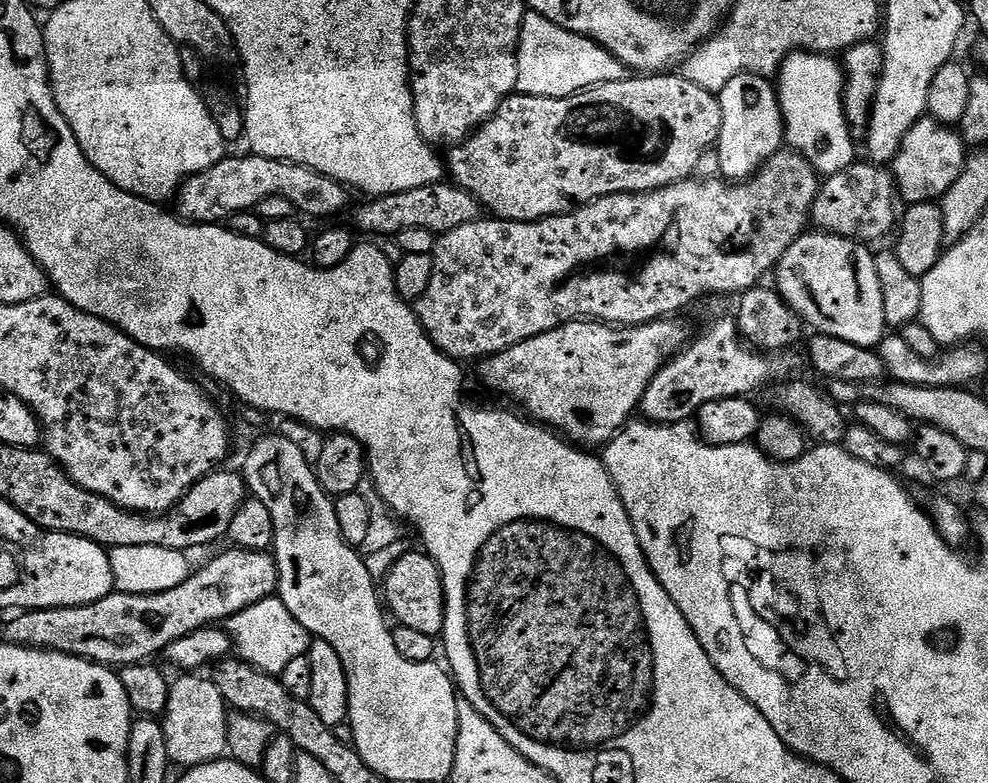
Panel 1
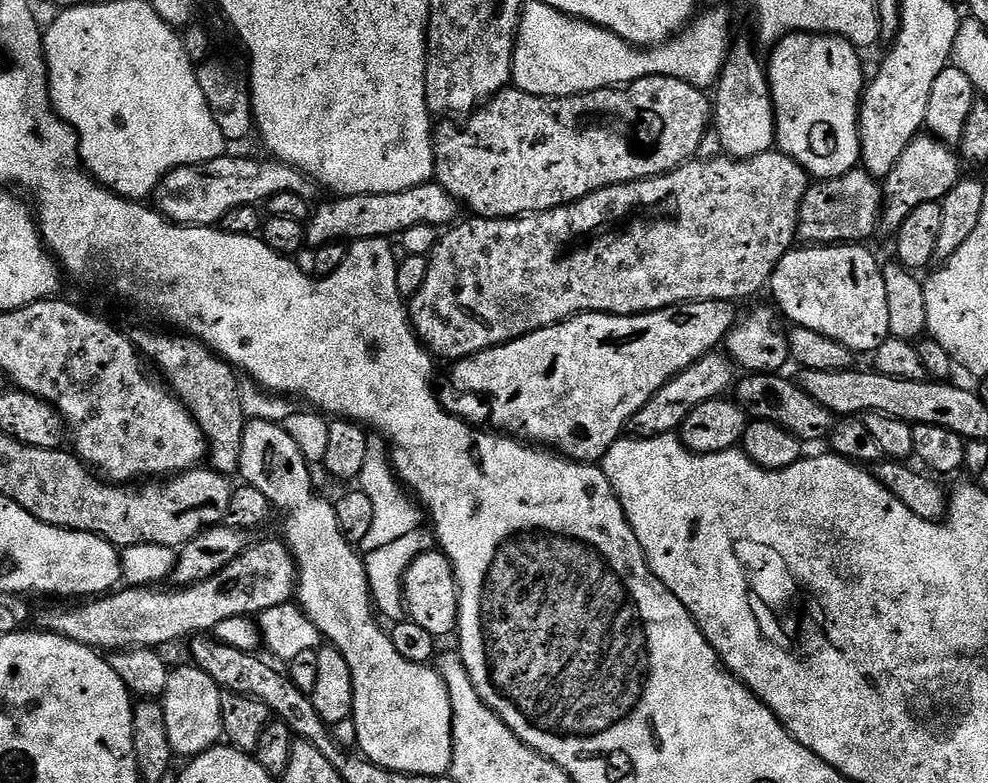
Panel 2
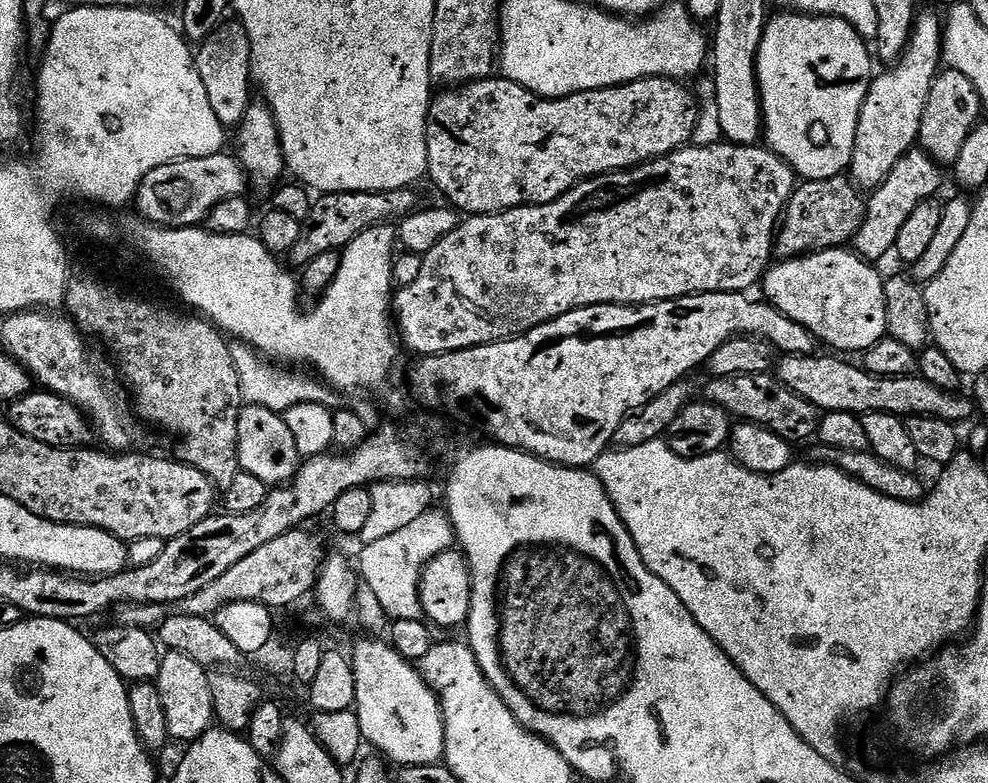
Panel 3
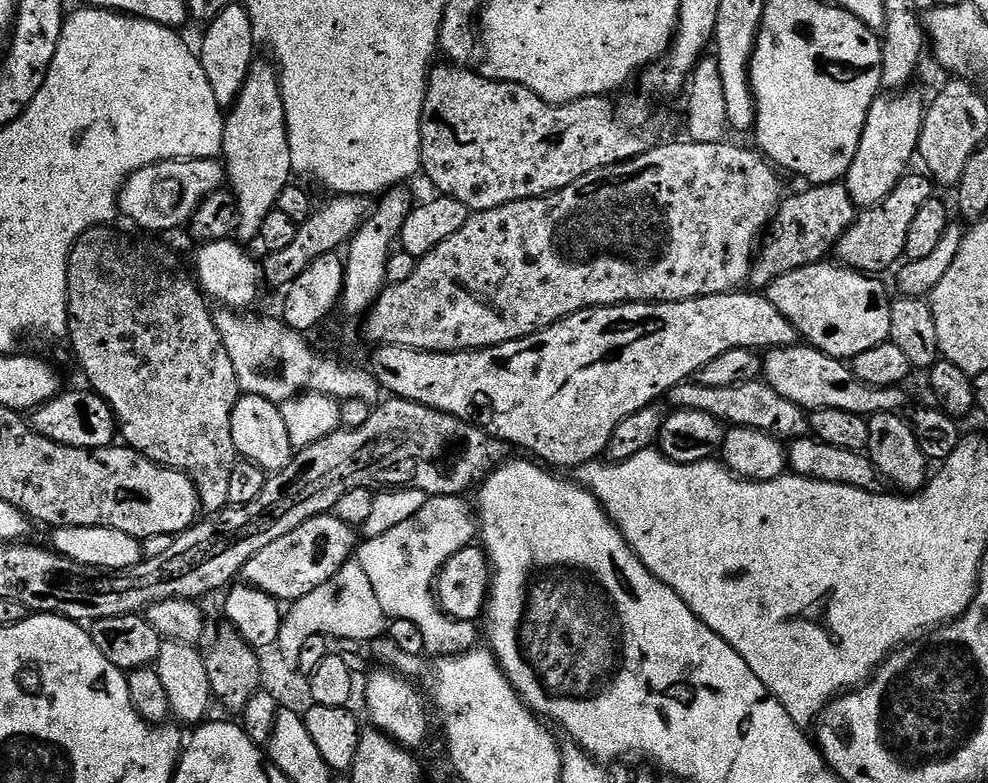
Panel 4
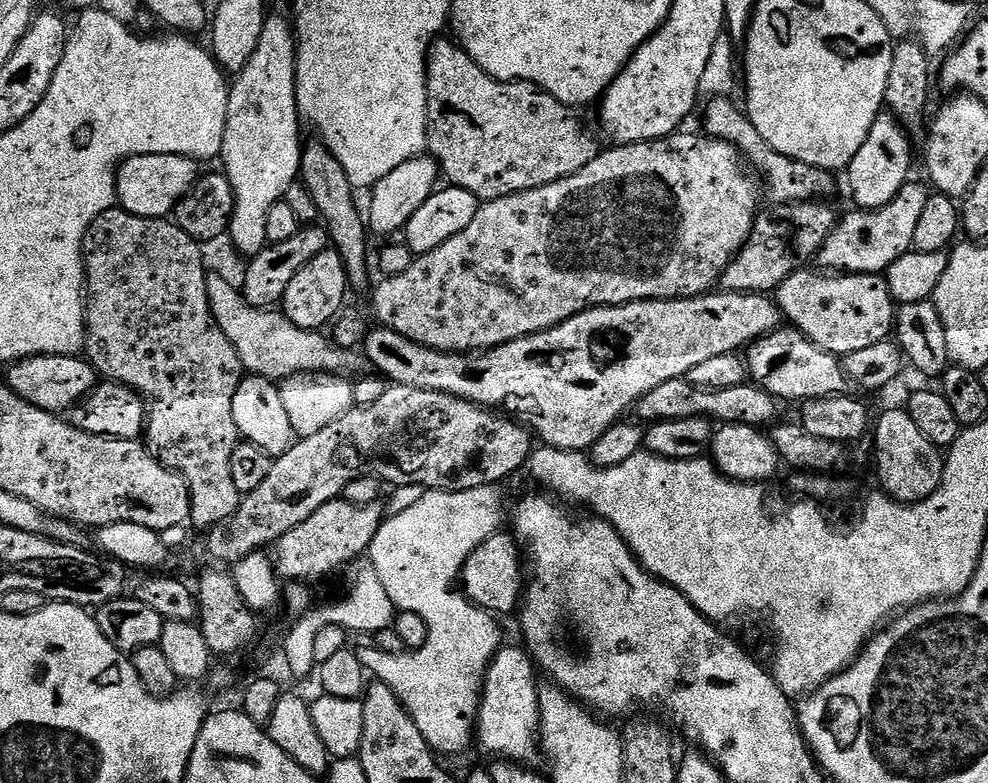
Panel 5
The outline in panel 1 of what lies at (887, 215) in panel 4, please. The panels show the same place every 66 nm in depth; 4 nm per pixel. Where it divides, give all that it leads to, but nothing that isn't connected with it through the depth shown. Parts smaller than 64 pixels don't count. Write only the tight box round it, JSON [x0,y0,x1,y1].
[890,114,969,205]

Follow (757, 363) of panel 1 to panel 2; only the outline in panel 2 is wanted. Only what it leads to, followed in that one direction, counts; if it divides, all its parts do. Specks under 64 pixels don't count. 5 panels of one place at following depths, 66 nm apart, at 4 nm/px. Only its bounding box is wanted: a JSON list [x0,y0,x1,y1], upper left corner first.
[627,350,734,438]

